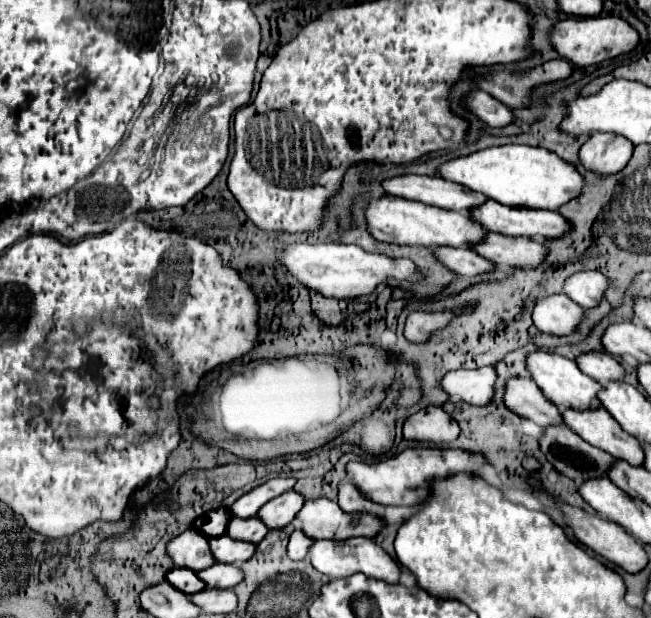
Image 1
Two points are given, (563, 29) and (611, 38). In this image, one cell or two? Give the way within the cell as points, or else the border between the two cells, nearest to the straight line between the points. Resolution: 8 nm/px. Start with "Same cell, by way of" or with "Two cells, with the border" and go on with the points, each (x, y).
Same cell, by way of (573, 32)

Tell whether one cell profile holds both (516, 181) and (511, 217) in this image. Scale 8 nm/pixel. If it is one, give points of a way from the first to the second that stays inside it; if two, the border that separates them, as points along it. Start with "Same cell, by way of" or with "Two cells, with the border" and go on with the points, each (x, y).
Two cells, with the border (487, 199), (497, 200), (500, 204), (505, 204), (506, 206), (516, 208), (535, 208), (556, 211)

